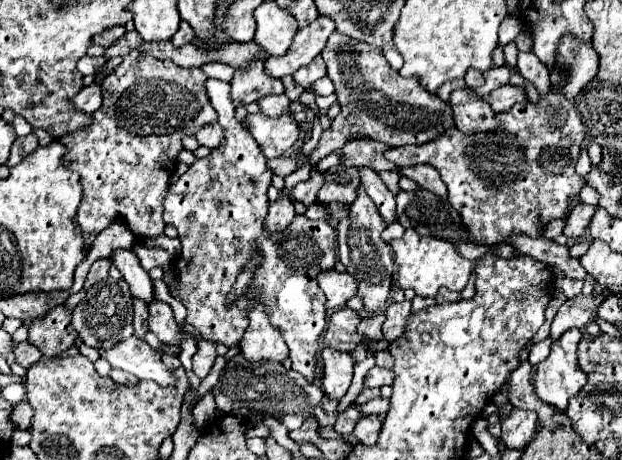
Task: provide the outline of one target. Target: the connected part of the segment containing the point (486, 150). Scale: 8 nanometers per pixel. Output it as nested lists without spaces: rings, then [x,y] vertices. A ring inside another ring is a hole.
[[[551,85],[547,97],[539,97],[537,103],[529,99],[517,103],[509,111],[495,115],[495,119],[499,119],[499,127],[495,127],[495,131],[463,135],[459,129],[451,127],[431,143],[399,147],[385,153],[385,157],[397,167],[413,167],[417,163],[433,165],[447,185],[447,199],[451,207],[463,217],[463,225],[471,235],[469,241],[485,247],[497,247],[503,243],[511,245],[511,235],[527,235],[531,239],[545,237],[545,227],[553,219],[567,217],[571,209],[571,197],[577,197],[585,185],[585,179],[575,171],[579,149],[585,139],[585,125],[575,107],[575,99],[559,95],[559,91],[555,91]]]

